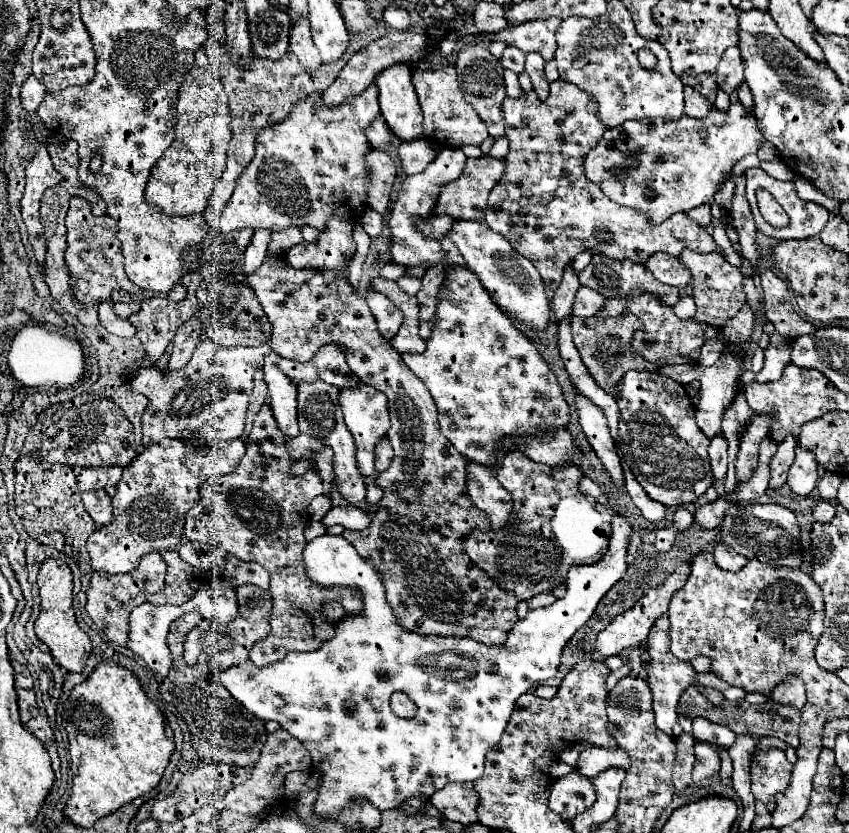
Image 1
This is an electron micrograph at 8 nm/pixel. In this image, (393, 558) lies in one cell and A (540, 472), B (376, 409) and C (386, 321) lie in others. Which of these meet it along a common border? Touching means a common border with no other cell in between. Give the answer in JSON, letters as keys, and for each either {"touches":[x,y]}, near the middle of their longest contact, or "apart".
{"A":{"touches":[481,568]},"B":{"touches":[387,402]},"C":{"touches":[375,321]}}

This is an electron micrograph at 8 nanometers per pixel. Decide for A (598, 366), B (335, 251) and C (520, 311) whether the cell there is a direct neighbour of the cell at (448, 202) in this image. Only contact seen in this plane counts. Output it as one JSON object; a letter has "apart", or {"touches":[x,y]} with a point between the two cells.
{"A":"apart","B":"apart","C":{"touches":[467,220]}}

